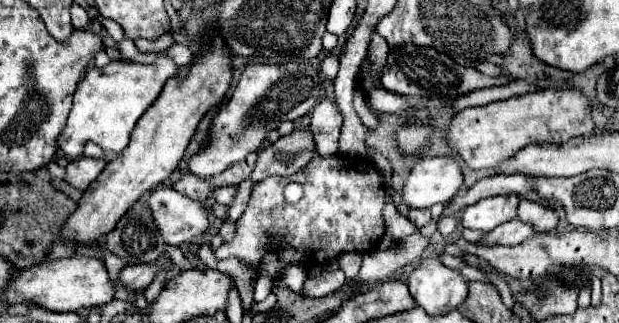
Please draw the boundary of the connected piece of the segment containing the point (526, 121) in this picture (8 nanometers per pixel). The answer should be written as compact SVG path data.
M539 90L457 112L445 132L445 140L469 168L495 168L527 144L561 144L575 136L589 136L595 126L589 108L589 100L577 90Z

